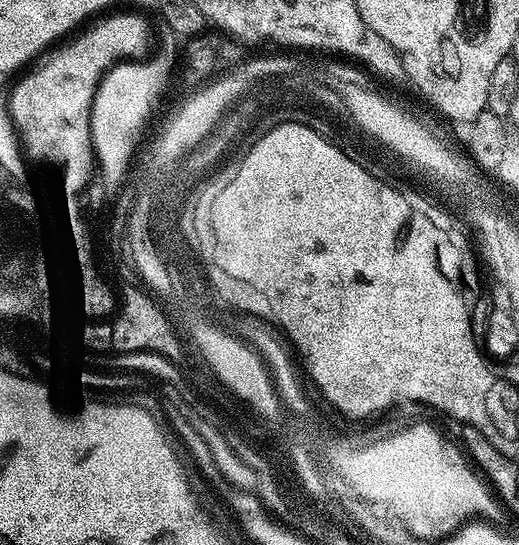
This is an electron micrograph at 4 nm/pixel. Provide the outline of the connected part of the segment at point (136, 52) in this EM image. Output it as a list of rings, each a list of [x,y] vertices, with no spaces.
[[[108,16],[105,20],[99,20],[95,21],[97,24],[93,28],[85,27],[83,29],[85,32],[81,36],[73,35],[65,48],[57,47],[55,49],[57,52],[37,72],[23,77],[20,92],[16,92],[16,117],[21,119],[19,127],[21,134],[27,137],[28,144],[34,148],[36,156],[43,156],[46,163],[53,164],[62,172],[63,178],[68,179],[68,188],[87,189],[92,172],[94,176],[91,110],[101,77],[117,62],[139,61],[150,52],[148,24],[142,17]]]

